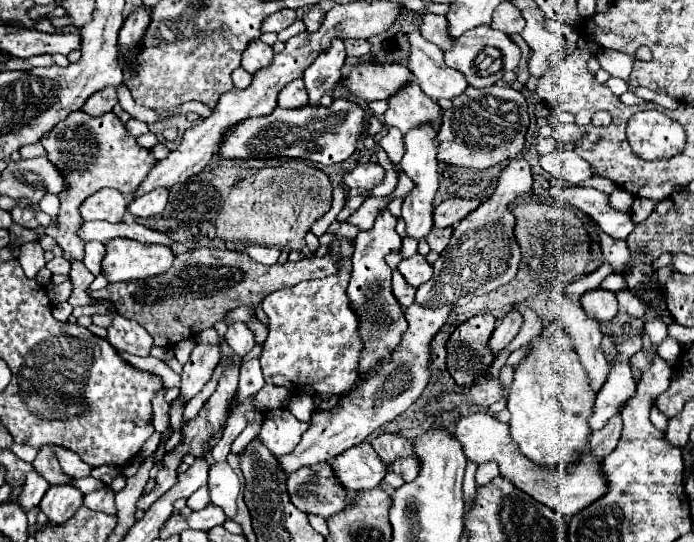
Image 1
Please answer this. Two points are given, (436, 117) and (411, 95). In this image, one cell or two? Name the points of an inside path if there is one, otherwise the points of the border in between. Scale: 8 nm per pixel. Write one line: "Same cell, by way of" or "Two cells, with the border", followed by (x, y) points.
Same cell, by way of (419, 112)

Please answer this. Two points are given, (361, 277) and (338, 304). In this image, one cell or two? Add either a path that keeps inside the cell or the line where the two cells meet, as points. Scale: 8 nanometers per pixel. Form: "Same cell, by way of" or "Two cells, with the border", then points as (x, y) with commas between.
Two cells, with the border (352, 241), (353, 270), (348, 284), (347, 295), (350, 299), (350, 306), (358, 319), (358, 336), (361, 342), (357, 380), (354, 382)

